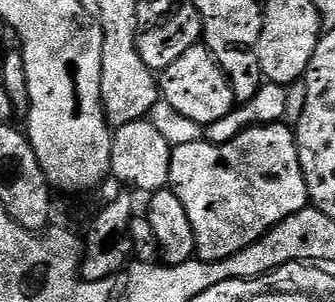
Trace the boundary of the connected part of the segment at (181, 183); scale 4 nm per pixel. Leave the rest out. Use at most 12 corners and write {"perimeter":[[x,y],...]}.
{"perimeter":[[296,133],[173,147],[199,259],[309,207]]}

